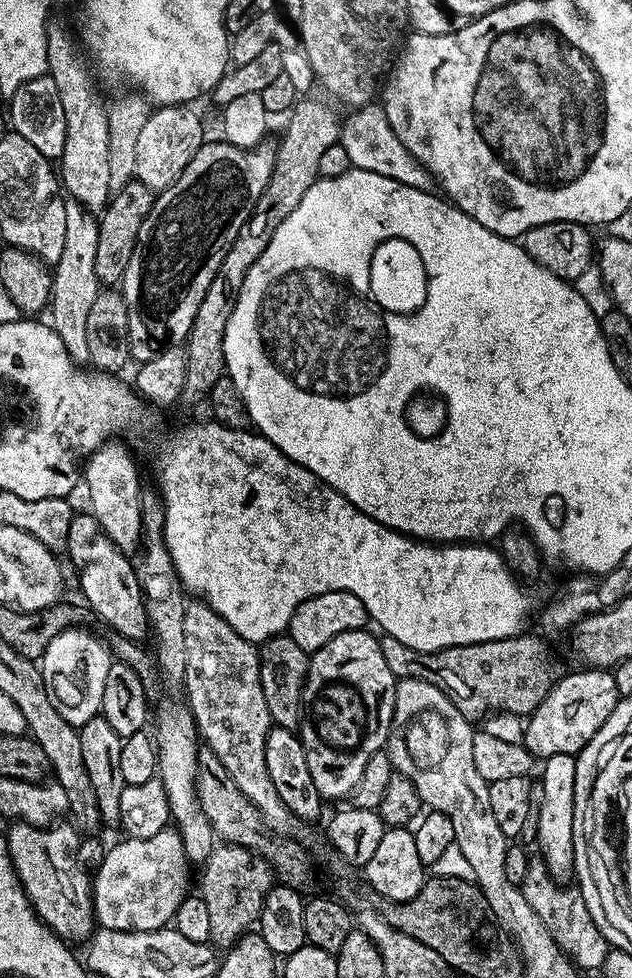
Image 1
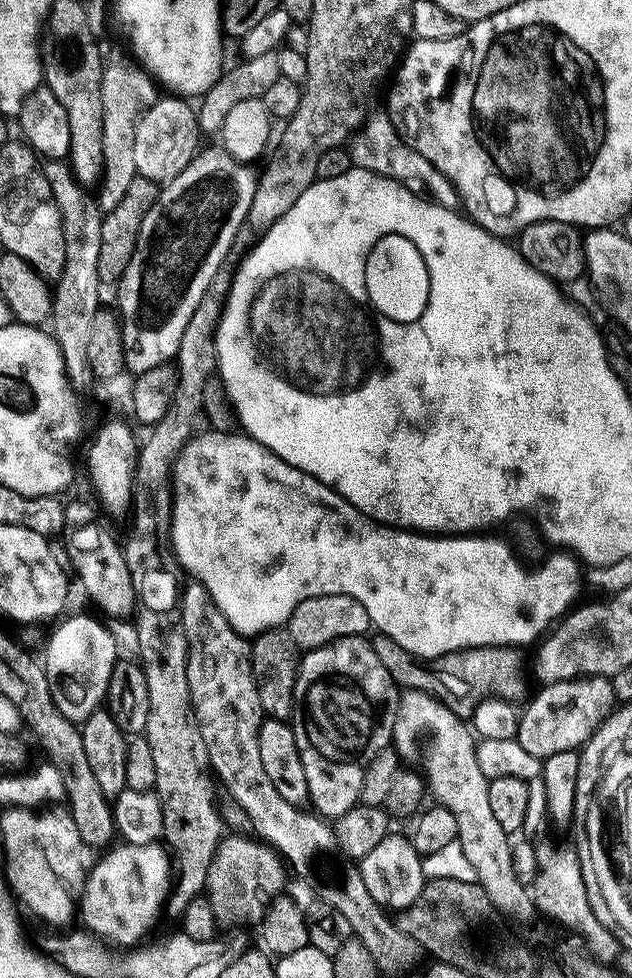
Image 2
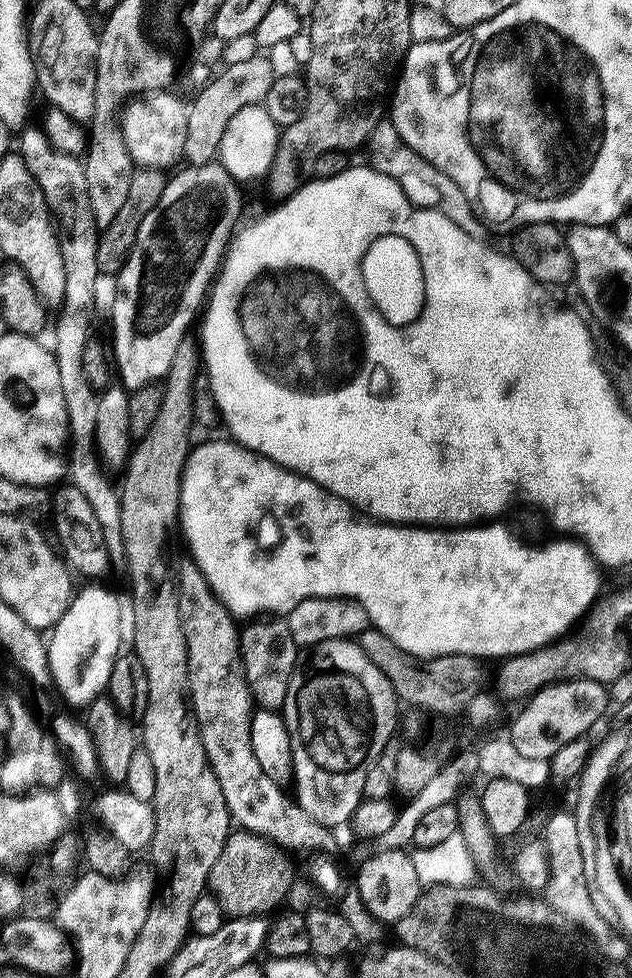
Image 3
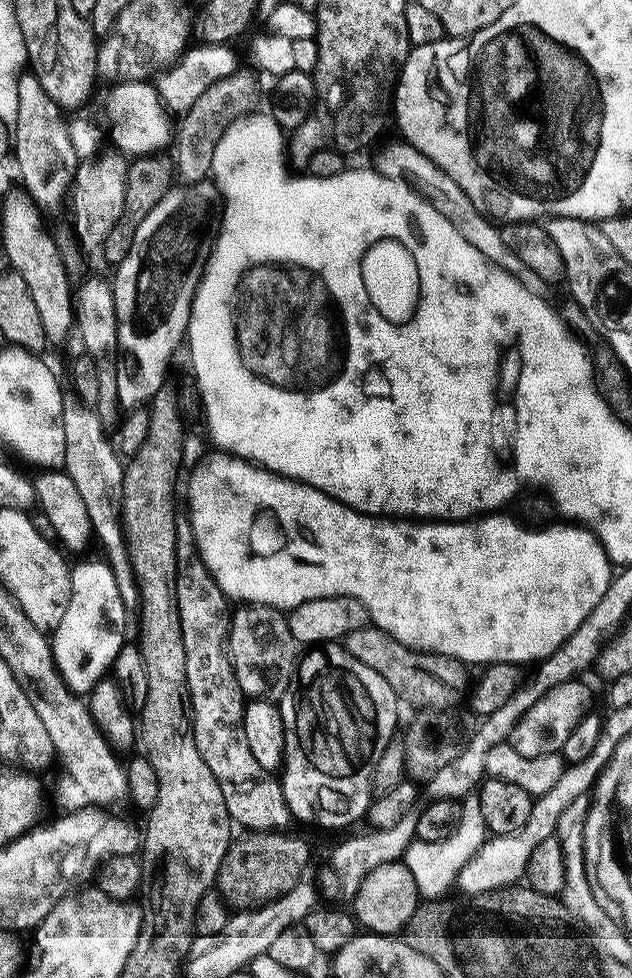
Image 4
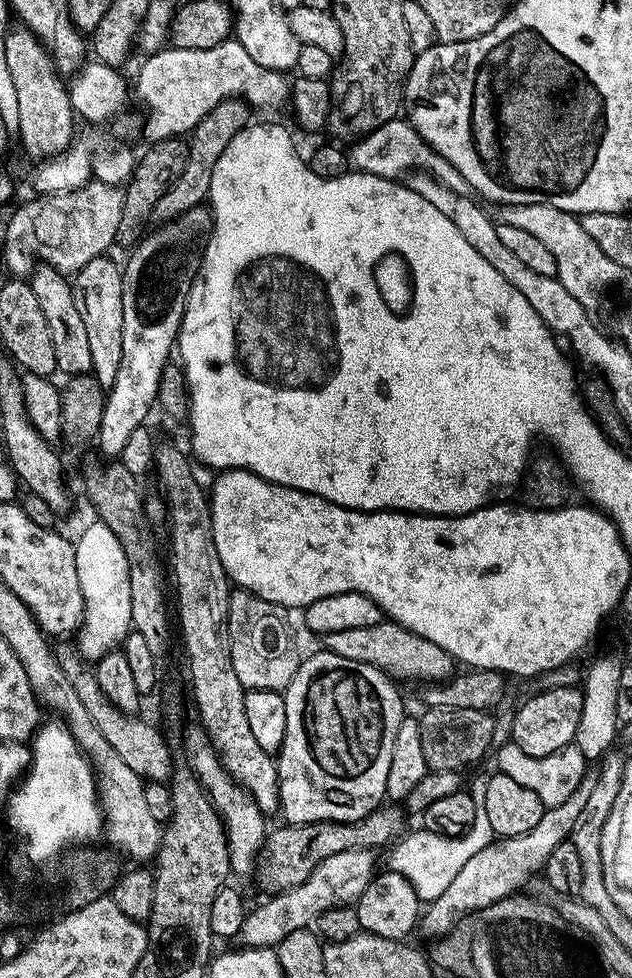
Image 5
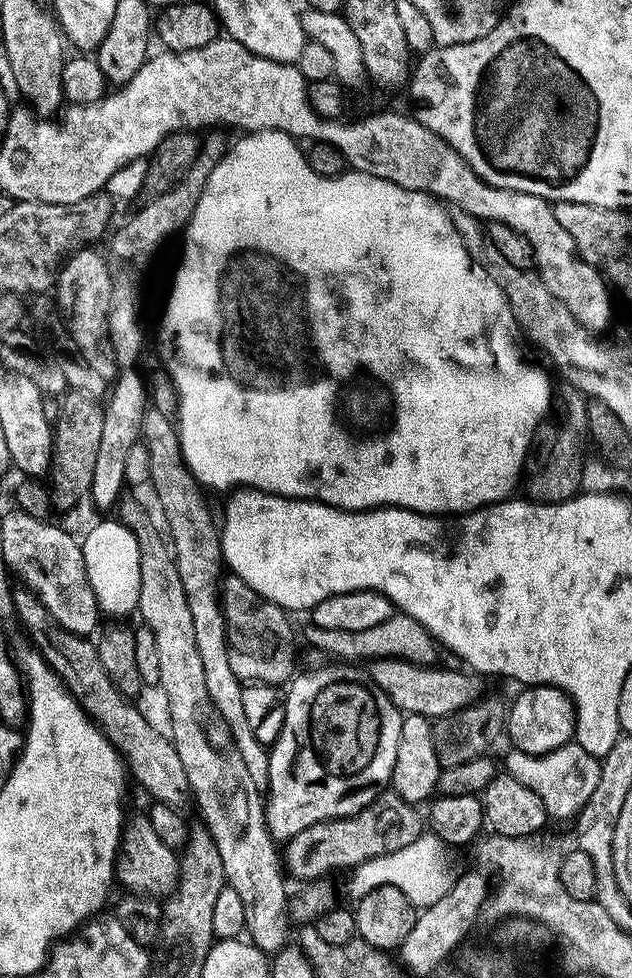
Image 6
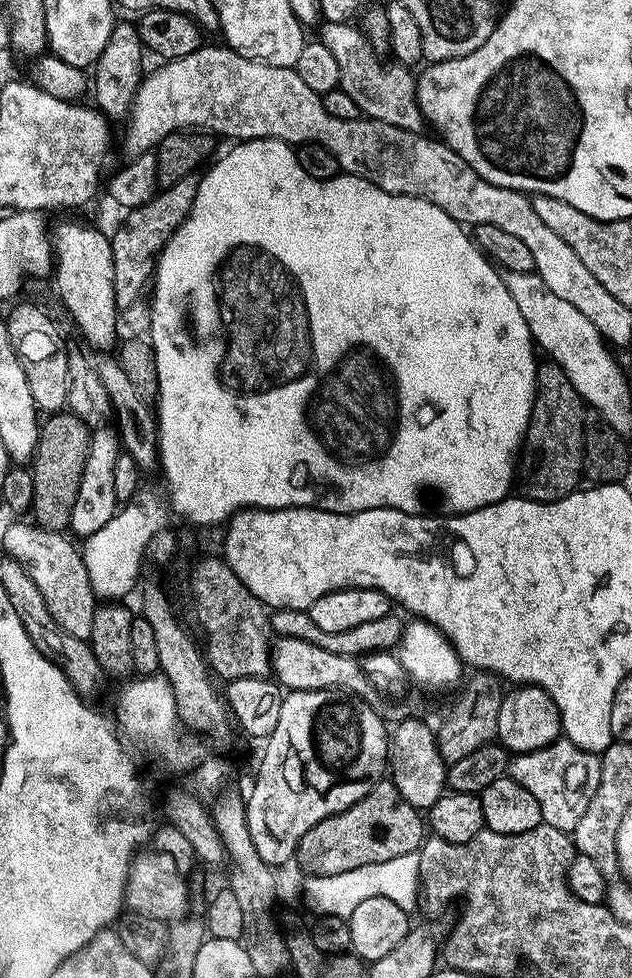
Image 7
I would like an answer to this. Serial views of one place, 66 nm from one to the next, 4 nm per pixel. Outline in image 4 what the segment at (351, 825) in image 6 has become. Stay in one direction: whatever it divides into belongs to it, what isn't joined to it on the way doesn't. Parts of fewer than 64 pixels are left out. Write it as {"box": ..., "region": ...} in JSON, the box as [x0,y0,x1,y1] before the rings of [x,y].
{"box":[218,830,308,909],"region":[[[284,830],[249,831],[246,836],[233,839],[228,845],[228,853],[220,867],[218,891],[233,909],[261,908],[272,900],[286,895],[294,886],[305,879],[304,867],[308,864],[308,844],[300,836],[287,836]]]}

